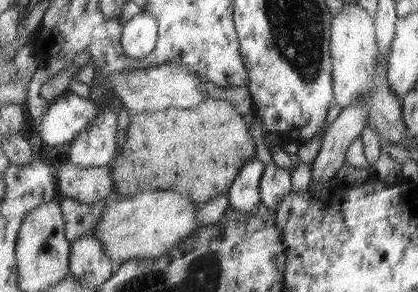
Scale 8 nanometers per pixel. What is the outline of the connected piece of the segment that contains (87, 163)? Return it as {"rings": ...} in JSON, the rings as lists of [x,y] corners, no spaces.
{"rings":[[[112,105],[101,106],[102,112],[79,138],[70,144],[67,152],[68,161],[79,167],[105,167],[113,163],[117,151],[117,112]]]}

